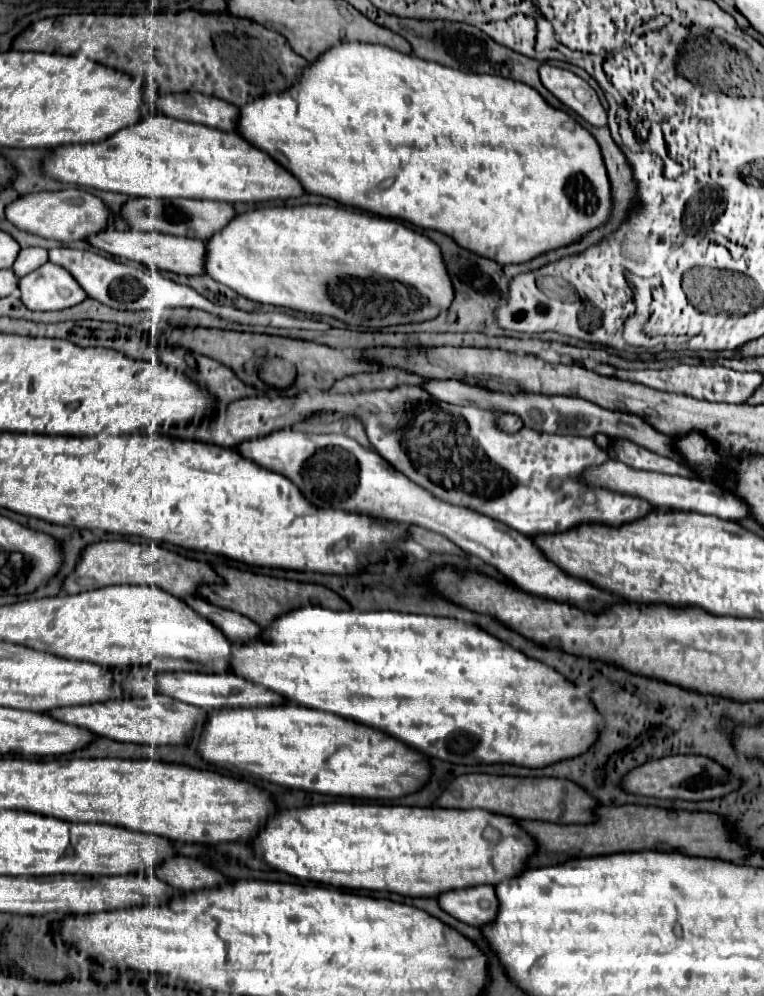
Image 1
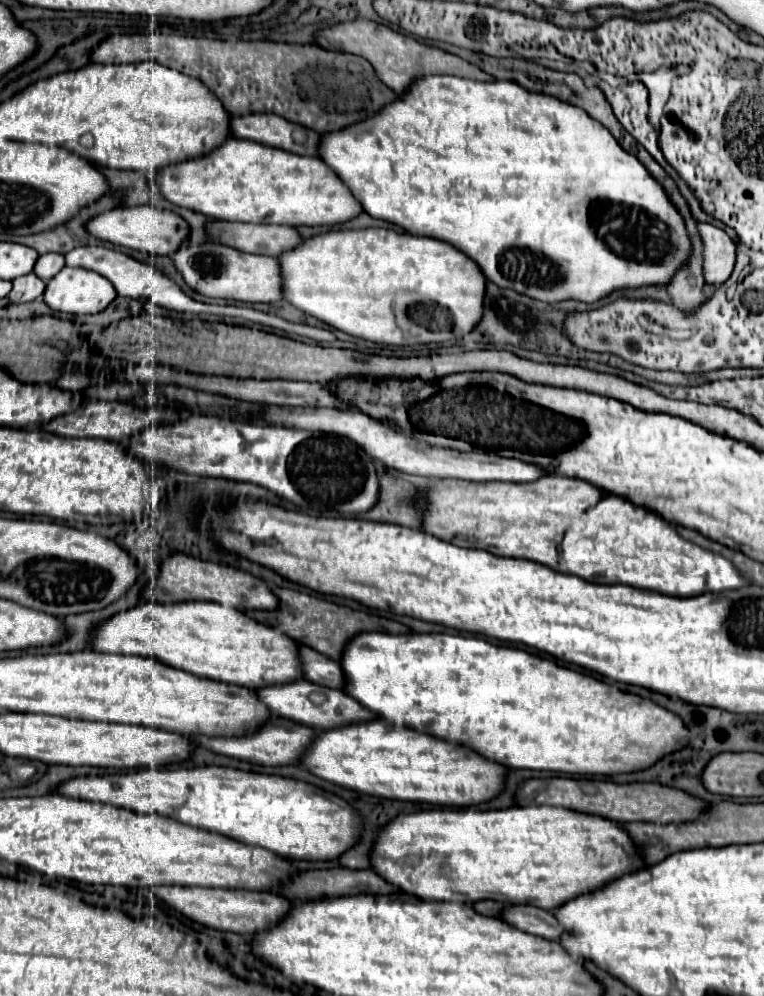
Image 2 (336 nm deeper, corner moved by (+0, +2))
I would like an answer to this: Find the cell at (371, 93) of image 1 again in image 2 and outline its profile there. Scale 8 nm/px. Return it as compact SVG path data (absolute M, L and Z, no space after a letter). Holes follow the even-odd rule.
M425 76L419 78L411 90L401 96L401 100L393 102L393 106L385 106L381 114L353 124L337 134L325 134L321 138L321 154L319 158L327 162L341 180L349 186L353 196L363 204L365 212L371 218L385 220L401 226L409 234L429 236L443 242L453 244L469 258L473 258L487 280L501 288L511 288L519 294L541 302L561 302L561 300L579 300L585 304L593 304L615 290L625 288L641 288L641 286L669 286L673 276L689 262L691 258L691 238L685 228L683 216L669 200L665 188L649 174L649 170L633 158L633 154L625 152L611 132L593 120L585 110L563 104L561 100L545 94L533 94L521 90L521 86L513 86L511 82L475 82L453 76Z

